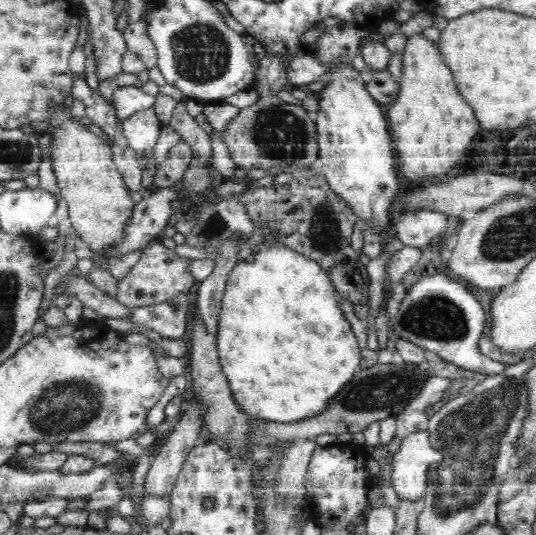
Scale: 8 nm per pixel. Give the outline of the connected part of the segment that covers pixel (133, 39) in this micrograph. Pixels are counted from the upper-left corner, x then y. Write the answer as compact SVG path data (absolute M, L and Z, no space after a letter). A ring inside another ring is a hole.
M141 16L138 21L130 23L122 31L122 34L127 44L127 51L137 52L147 69L152 69L157 66L157 50L155 44L151 42L149 32L147 32L145 27L147 27L147 22Z

